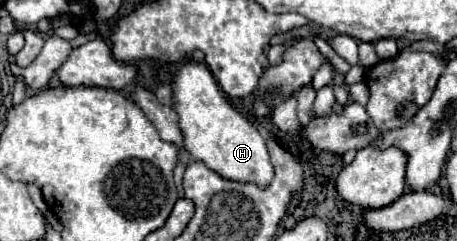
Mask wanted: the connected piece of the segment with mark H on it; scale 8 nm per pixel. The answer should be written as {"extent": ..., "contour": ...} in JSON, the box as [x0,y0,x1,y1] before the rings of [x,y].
{"extent":[174,63,274,187],"contour":[[[184,63],[174,77],[174,111],[180,117],[180,129],[184,133],[184,147],[208,169],[216,171],[228,181],[254,183],[258,187],[268,187],[274,179],[274,167],[270,163],[270,153],[266,139],[258,129],[240,115],[220,91],[212,71],[204,63]]]}

